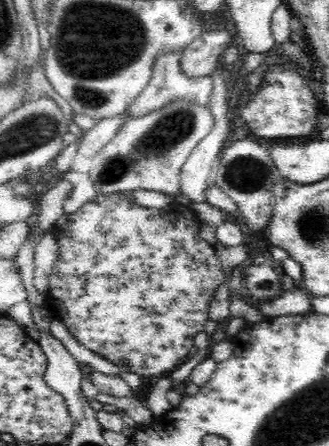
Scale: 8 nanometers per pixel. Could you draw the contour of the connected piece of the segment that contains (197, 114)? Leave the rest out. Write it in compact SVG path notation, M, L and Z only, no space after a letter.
M186 99L173 101L143 117L125 119L120 133L95 155L95 171L91 171L95 190L99 194L115 194L144 189L177 197L182 190L182 167L197 145L210 135L213 126L211 110Z

